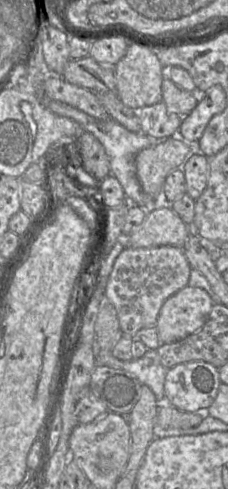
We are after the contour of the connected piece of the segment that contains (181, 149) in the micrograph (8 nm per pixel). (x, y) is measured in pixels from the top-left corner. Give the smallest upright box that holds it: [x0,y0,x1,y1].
[135,135,197,204]

